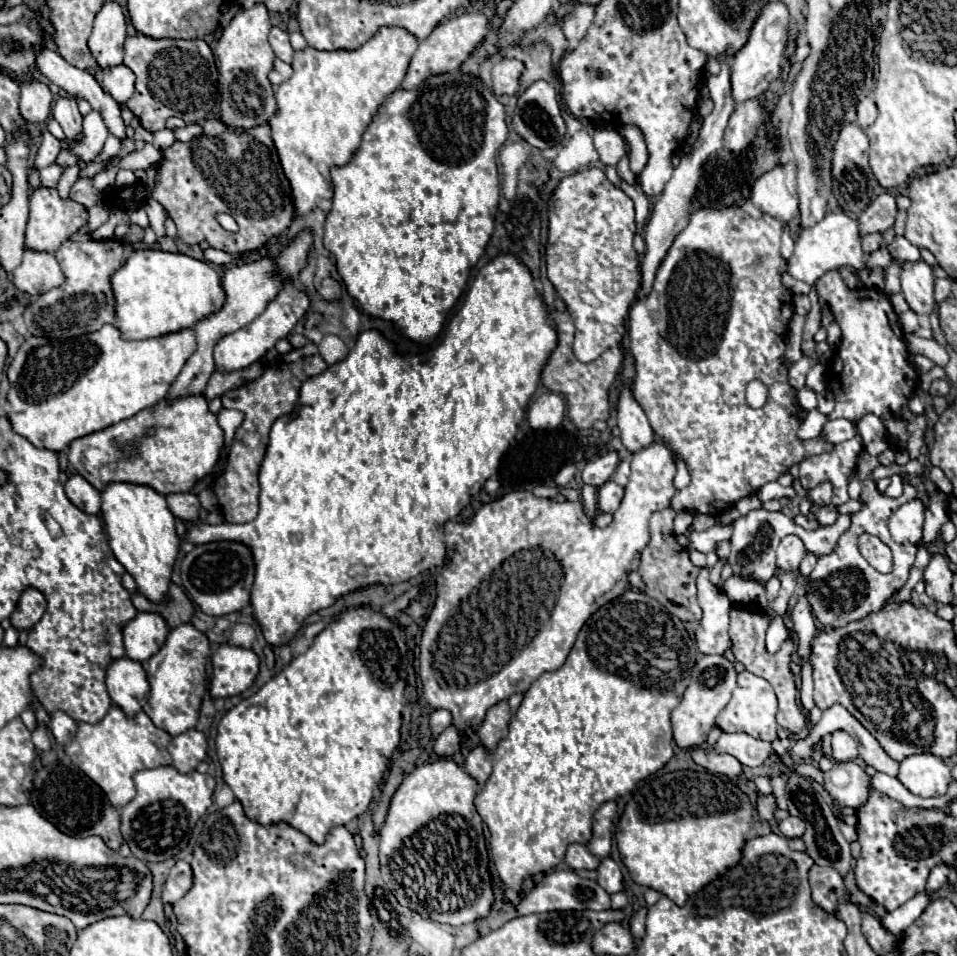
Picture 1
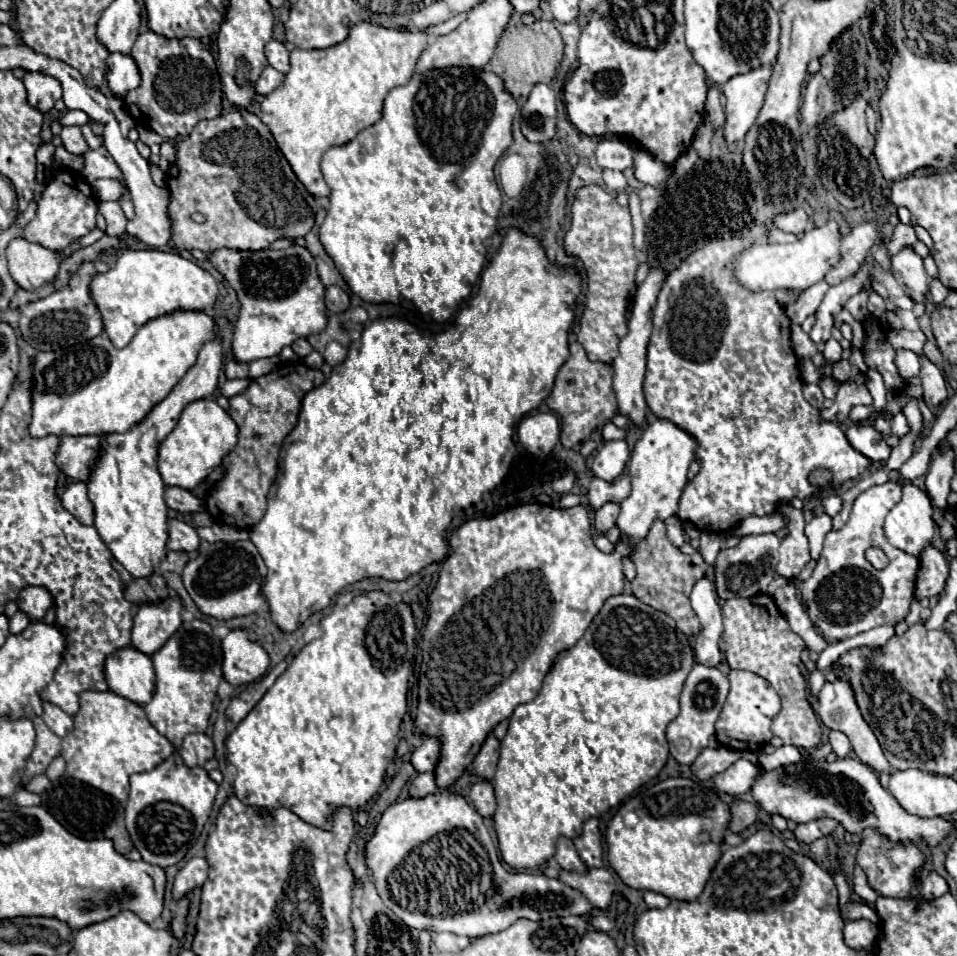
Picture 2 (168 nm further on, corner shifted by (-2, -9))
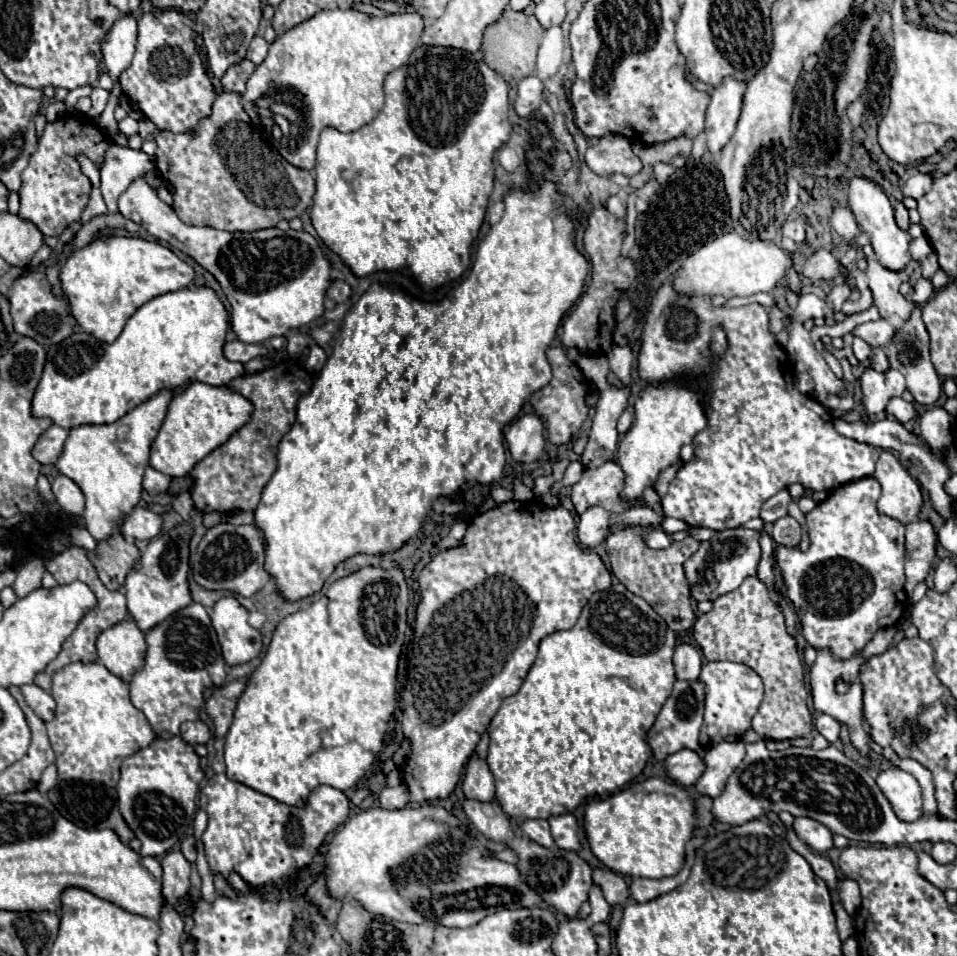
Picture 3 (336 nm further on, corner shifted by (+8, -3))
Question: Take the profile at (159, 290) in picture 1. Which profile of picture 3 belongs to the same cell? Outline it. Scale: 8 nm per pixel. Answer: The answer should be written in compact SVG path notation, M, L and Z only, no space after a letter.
M134 236L96 238L88 246L74 250L72 256L64 262L64 266L60 270L62 292L68 298L72 316L76 318L78 326L86 334L92 334L96 340L100 340L104 344L112 344L120 336L126 320L142 304L146 304L148 300L160 296L160 294L174 292L178 288L186 288L192 280L194 280L194 270L184 260L180 260L170 248L166 248L158 242L148 242L144 238L134 238Z

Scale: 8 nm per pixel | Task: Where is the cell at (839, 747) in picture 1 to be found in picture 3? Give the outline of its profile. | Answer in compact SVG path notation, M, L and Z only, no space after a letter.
M818 714L814 726L816 726L816 730L818 730L830 744L834 744L834 742L838 740L838 734L840 734L840 722L834 720L832 716L828 716L828 714Z

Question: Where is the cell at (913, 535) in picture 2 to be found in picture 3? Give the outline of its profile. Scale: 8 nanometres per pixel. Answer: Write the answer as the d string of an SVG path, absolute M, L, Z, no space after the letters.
M892 452L880 454L874 478L882 486L882 494L878 500L878 510L882 514L894 516L902 524L918 518L922 506L922 490Z

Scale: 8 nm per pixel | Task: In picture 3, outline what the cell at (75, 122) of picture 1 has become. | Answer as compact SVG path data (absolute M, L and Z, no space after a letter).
M112 144L110 150L106 152L106 160L98 166L100 178L102 178L102 196L108 206L108 214L118 212L118 196L140 176L146 172L154 170L156 162L152 156L132 150L132 148L122 148L118 144Z

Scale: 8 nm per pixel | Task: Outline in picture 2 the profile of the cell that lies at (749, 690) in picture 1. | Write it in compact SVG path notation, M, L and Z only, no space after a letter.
M730 670L730 694L726 698L726 704L716 720L716 738L722 746L728 746L730 750L742 750L742 752L758 752L772 740L772 720L780 712L780 696L768 682L752 672L744 670Z

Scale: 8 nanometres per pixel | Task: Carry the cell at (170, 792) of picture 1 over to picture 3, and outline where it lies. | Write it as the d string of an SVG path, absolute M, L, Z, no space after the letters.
M180 736L174 738L156 738L148 748L124 758L122 768L120 768L120 788L118 790L118 806L120 812L126 820L126 824L134 830L136 838L142 842L142 856L164 856L166 852L178 848L178 844L186 838L186 834L192 828L192 820L194 820L194 812L196 812L196 794L198 794L198 786L204 778L204 772L198 764L198 756L194 752L194 748L184 742Z

